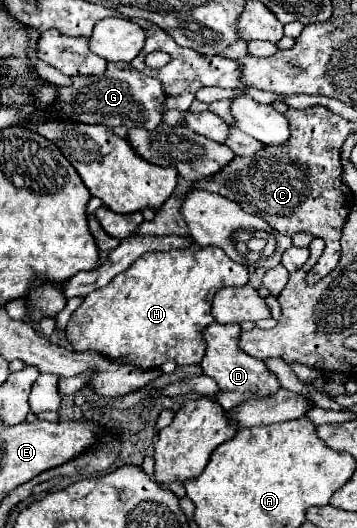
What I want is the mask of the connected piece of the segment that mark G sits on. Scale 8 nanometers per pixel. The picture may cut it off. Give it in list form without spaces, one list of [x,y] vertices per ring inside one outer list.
[[[126,62],[108,64],[106,72],[100,76],[74,76],[68,88],[58,88],[58,114],[62,118],[72,118],[86,124],[104,124],[106,128],[126,126],[126,128],[146,128],[154,130],[162,124],[164,116],[162,84],[158,78],[150,78],[134,70]]]

